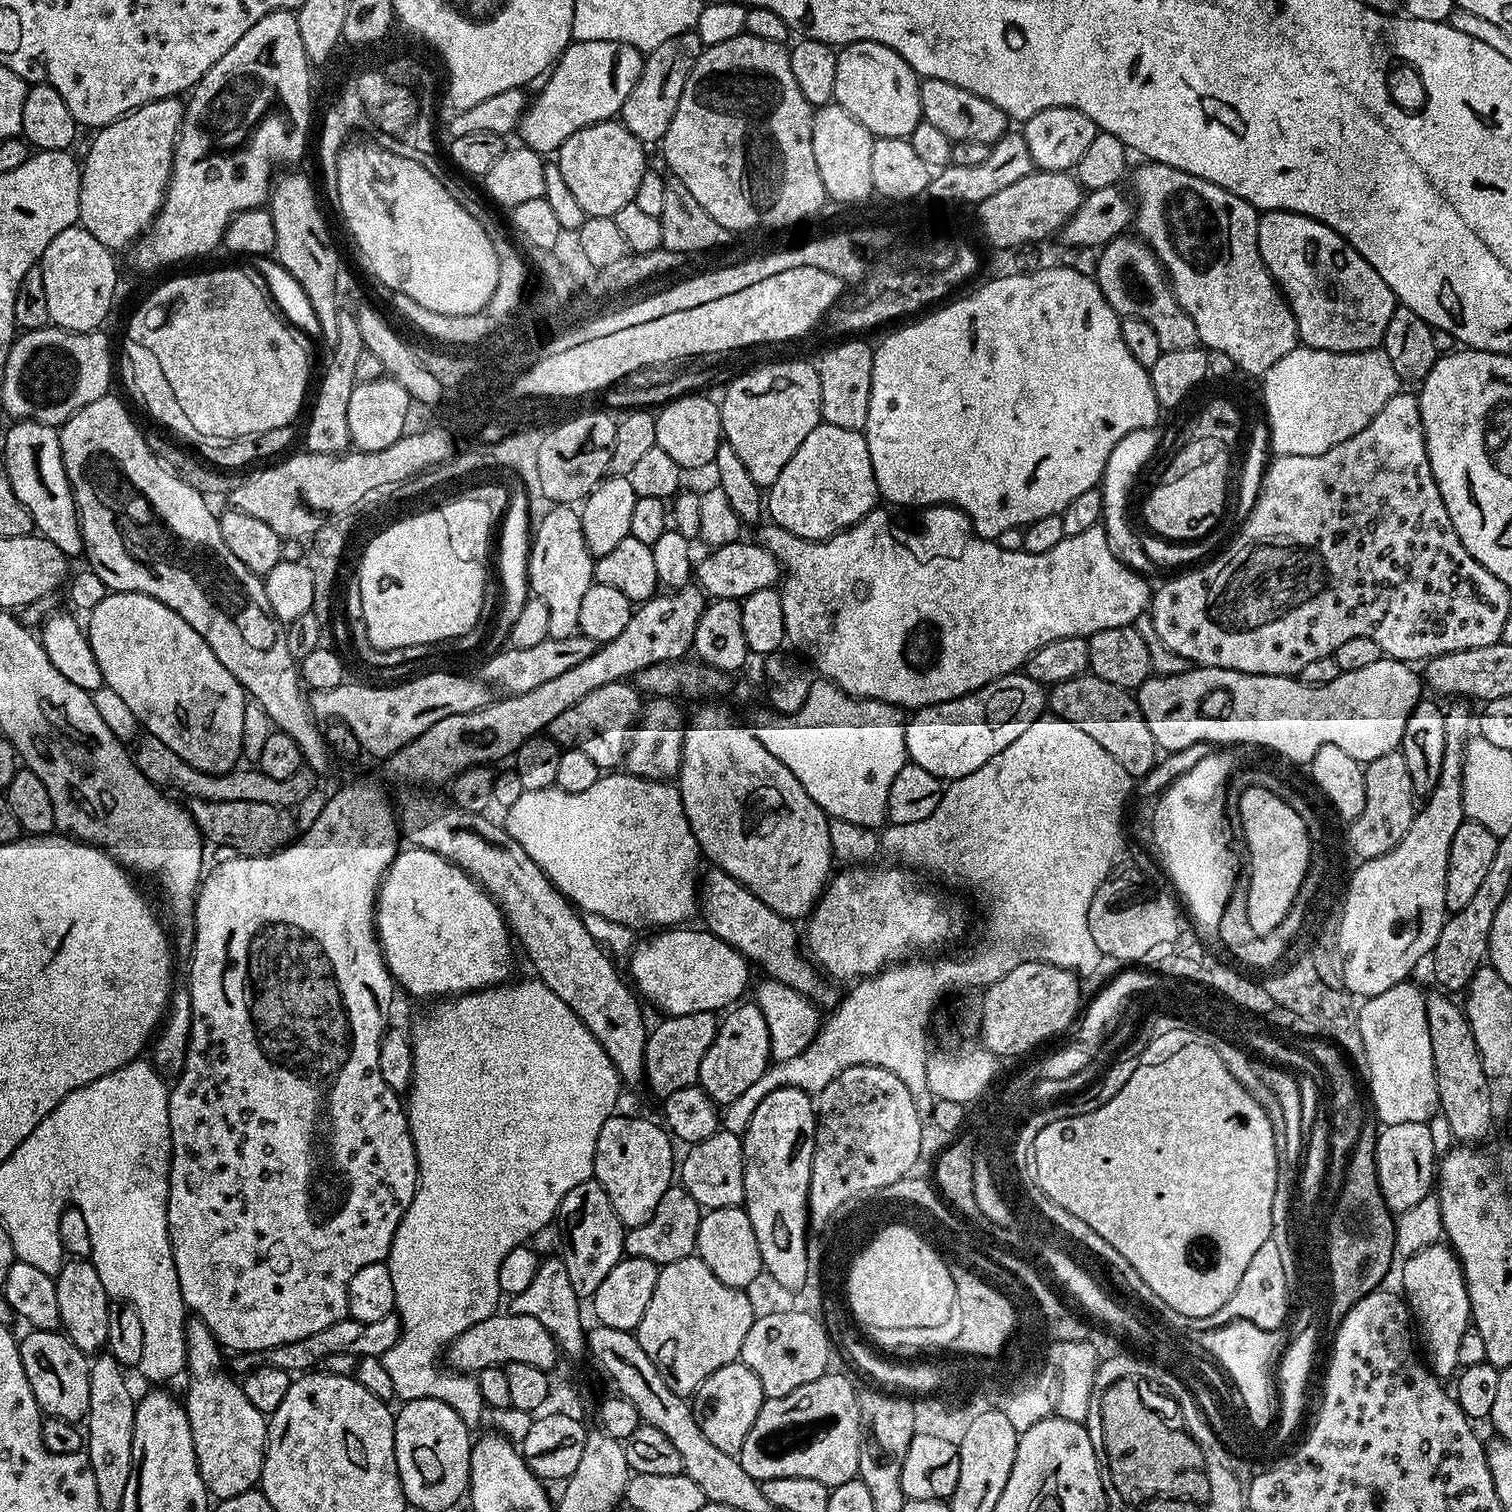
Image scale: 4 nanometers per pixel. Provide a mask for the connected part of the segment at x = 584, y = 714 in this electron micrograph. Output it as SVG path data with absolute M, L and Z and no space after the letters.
M619 680L606 686L598 686L582 702L574 702L570 710L558 714L554 722L550 722L547 735L551 736L555 744L561 749L577 748L590 754L601 770L616 770L625 763L626 749L633 728L637 727L642 716L641 693L637 692L631 683Z

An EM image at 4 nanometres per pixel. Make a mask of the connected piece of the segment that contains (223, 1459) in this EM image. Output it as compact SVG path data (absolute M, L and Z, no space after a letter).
M199 1318L184 1325L188 1362L188 1400L186 1411L198 1470L209 1497L217 1501L234 1498L234 1494L253 1491L259 1485L264 1449L268 1443L268 1420L265 1413L250 1406L243 1387L220 1369L222 1345Z

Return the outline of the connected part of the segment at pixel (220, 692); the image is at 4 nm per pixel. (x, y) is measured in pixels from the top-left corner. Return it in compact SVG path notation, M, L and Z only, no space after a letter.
M112 592L106 598L102 598L102 602L98 602L98 606L94 606L92 612L87 613L86 631L90 646L94 650L94 658L104 675L107 691L112 691L148 727L145 728L147 735L158 738L161 742L166 742L166 746L170 746L170 750L174 750L174 754L178 754L178 758L182 758L190 766L203 772L219 774L231 772L237 767L242 756L242 722L246 693L241 684L234 678L234 674L230 674L230 670L226 670L226 666L222 666L222 662L218 662L218 658L214 658L214 650L210 650L210 646L206 646L202 634L198 634L198 630L194 630L194 626L190 626L190 622L178 618L178 614L174 614L174 610L170 610L170 606L162 606L162 602L158 602L141 592Z

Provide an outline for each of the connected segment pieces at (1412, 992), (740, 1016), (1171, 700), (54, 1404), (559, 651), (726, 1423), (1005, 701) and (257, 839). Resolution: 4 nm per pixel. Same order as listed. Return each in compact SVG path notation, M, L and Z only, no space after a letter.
M1405 982L1398 986L1390 986L1390 990L1382 990L1382 994L1367 997L1359 1005L1359 1023L1362 1041L1365 1047L1363 1063L1368 1066L1368 1088L1372 1091L1370 1104L1376 1107L1375 1119L1381 1125L1397 1124L1398 1122L1422 1122L1430 1130L1430 1139L1434 1142L1437 1157L1443 1158L1446 1153L1457 1143L1450 1130L1450 1122L1437 1114L1440 1103L1438 1102L1438 1086L1434 1074L1434 1054L1430 1050L1430 1026L1426 1026L1426 996L1422 991Z
M755 1002L737 1003L723 1013L716 1029L714 1042L702 1058L699 1087L717 1104L727 1106L734 1102L749 1086L754 1086L758 1078L770 1067L770 1026L766 1026L766 1014Z
M1381 658L1374 662L1374 666L1366 666L1363 670L1353 672L1341 672L1334 682L1329 684L1304 684L1299 678L1291 676L1263 676L1262 674L1246 674L1238 670L1226 670L1225 668L1201 668L1199 666L1188 666L1184 672L1170 673L1169 676L1153 674L1148 680L1135 689L1134 695L1146 722L1150 726L1150 731L1156 739L1157 749L1168 752L1184 752L1191 744L1200 744L1203 740L1209 740L1212 746L1241 746L1240 744L1257 744L1260 748L1269 748L1272 752L1277 752L1280 756L1285 756L1288 760L1297 760L1298 763L1307 765L1318 754L1318 750L1327 744L1338 746L1350 754L1350 758L1367 762L1374 758L1382 758L1382 754L1390 754L1399 749L1402 742L1402 734L1406 730L1406 720L1414 710L1414 706L1422 699L1422 680L1419 675L1411 672L1409 665L1403 660L1391 658Z
M28 1330L24 1337L19 1337L18 1343L22 1370L26 1370L26 1378L30 1378L30 1390L34 1390L41 1413L45 1417L83 1421L87 1417L90 1402L90 1360L86 1353L78 1350L78 1346L74 1346L74 1342L70 1342L70 1338L60 1330Z
M579 634L570 638L546 639L538 642L538 646L526 646L525 648L508 646L487 657L489 660L484 664L482 676L489 685L497 689L500 687L501 693L517 696L526 690L534 690L534 686L542 686L546 682L551 682L565 670L578 666L586 658L590 658L590 654L594 654L597 647L595 640Z
M733 1362L714 1370L714 1374L696 1387L691 1401L692 1416L702 1434L706 1434L706 1438L710 1438L718 1450L736 1456L742 1450L742 1442L746 1434L750 1434L750 1426L754 1426L754 1418L758 1418L758 1410L762 1410L765 1399L762 1382L754 1378L754 1370L742 1362Z
M1023 674L1003 676L969 696L919 709L904 726L909 761L922 766L922 770L930 770L944 782L969 776L978 766L990 762L998 750L1006 750L1045 712L1046 692L1042 685Z
M194 800L190 811L200 835L209 845L233 847L241 856L267 856L285 847L297 835L296 824L288 813L291 811L279 804Z

